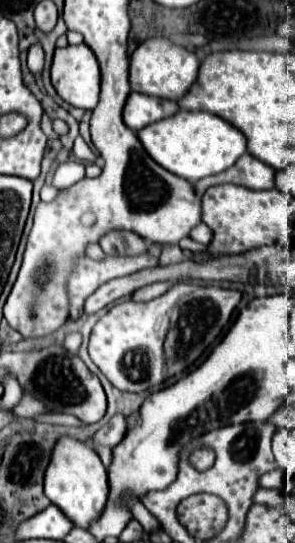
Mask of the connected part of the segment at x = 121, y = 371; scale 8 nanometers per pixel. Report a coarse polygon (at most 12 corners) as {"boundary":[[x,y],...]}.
{"boundary":[[177,284],[113,306],[89,356],[125,392],[183,374],[241,292]]}

